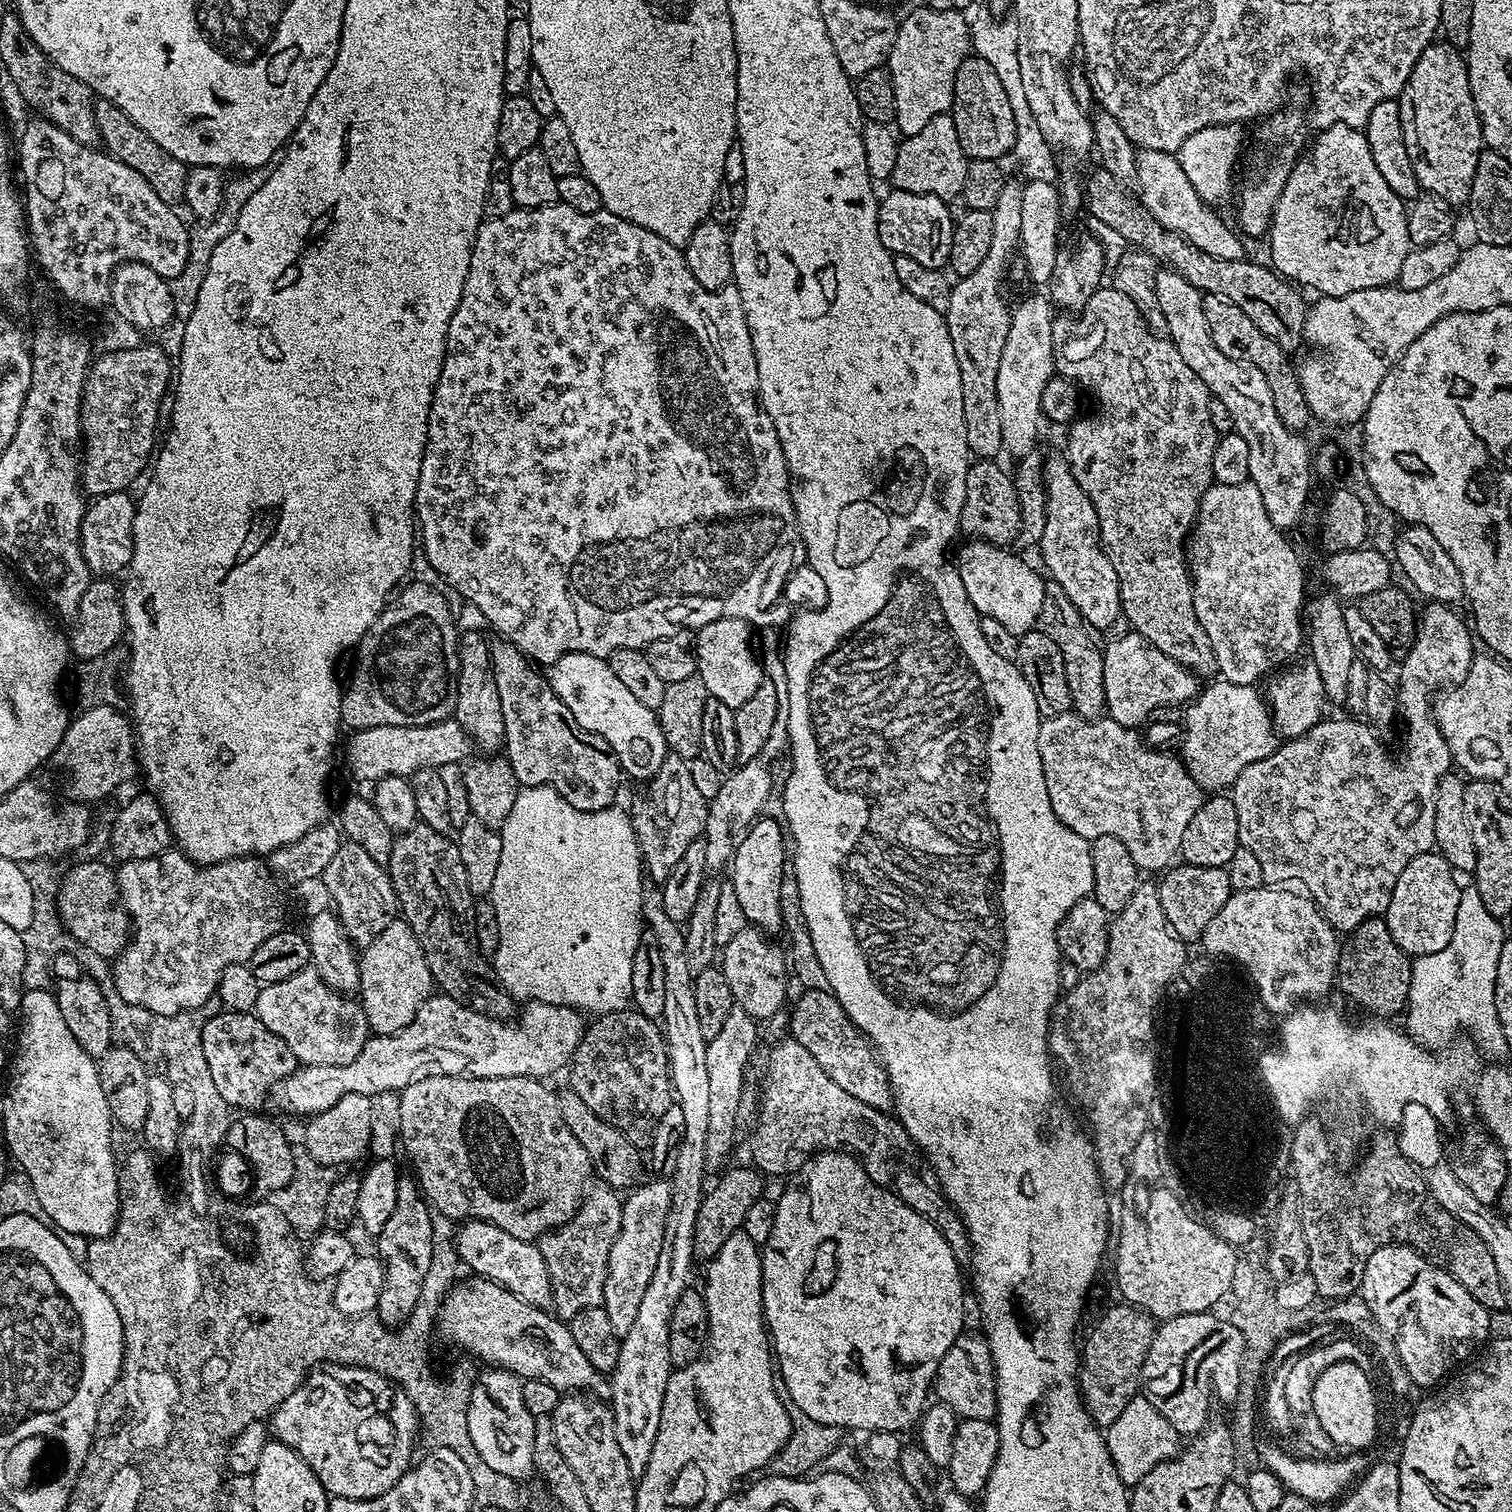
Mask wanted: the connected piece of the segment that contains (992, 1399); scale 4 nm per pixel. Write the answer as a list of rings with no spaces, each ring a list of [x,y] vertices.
[[[961,1334],[954,1342],[954,1346],[950,1346],[950,1350],[946,1350],[946,1354],[942,1354],[942,1358],[935,1361],[936,1392],[934,1388],[934,1396],[939,1403],[950,1406],[950,1410],[955,1412],[960,1420],[992,1420],[996,1414],[996,1372],[992,1368],[992,1355],[988,1349],[988,1341],[983,1335],[968,1335]]]

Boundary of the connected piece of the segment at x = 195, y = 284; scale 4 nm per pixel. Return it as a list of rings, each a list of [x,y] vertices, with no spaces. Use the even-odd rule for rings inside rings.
[[[269,162],[257,168],[241,171],[236,174],[233,180],[231,177],[224,185],[224,201],[217,216],[196,226],[200,228],[193,227],[189,231],[186,266],[182,266],[182,274],[178,274],[174,279],[168,281],[169,292],[173,298],[175,319],[158,336],[160,347],[163,348],[169,358],[176,358],[180,355],[180,347],[184,337],[184,321],[190,318],[190,314],[194,314],[194,306],[198,302],[198,290],[202,290],[202,278],[206,278],[210,258],[214,258],[214,249],[218,247],[218,242],[222,242],[222,238],[226,238],[226,234],[230,234],[230,230],[236,225],[236,219],[242,210],[242,206],[246,206],[246,202],[250,202],[250,198],[254,198],[254,194],[258,194],[258,190],[262,190],[262,186],[266,186],[266,178],[270,178],[270,174],[274,174],[275,169],[276,164]]]

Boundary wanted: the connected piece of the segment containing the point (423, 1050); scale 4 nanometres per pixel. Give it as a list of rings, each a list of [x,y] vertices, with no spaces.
[[[433,994],[402,1030],[389,1036],[369,1035],[354,1062],[342,1066],[305,1064],[288,1076],[288,1104],[325,1112],[346,1094],[379,1097],[379,1092],[399,1094],[406,1086],[431,1076],[548,1078],[572,1059],[584,1037],[586,1020],[575,1008],[528,1002],[520,1012],[520,1024],[497,1019],[487,1011],[475,1012],[445,994]]]

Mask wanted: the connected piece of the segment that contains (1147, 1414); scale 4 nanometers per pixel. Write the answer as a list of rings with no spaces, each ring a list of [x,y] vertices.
[[[1143,1394],[1133,1396],[1126,1410],[1122,1410],[1122,1414],[1118,1414],[1118,1418],[1106,1430],[1106,1443],[1112,1461],[1125,1486],[1136,1485],[1143,1476],[1150,1474],[1150,1470],[1154,1470],[1154,1466],[1177,1455],[1182,1448],[1180,1440],[1181,1433],[1170,1426],[1168,1419]]]

